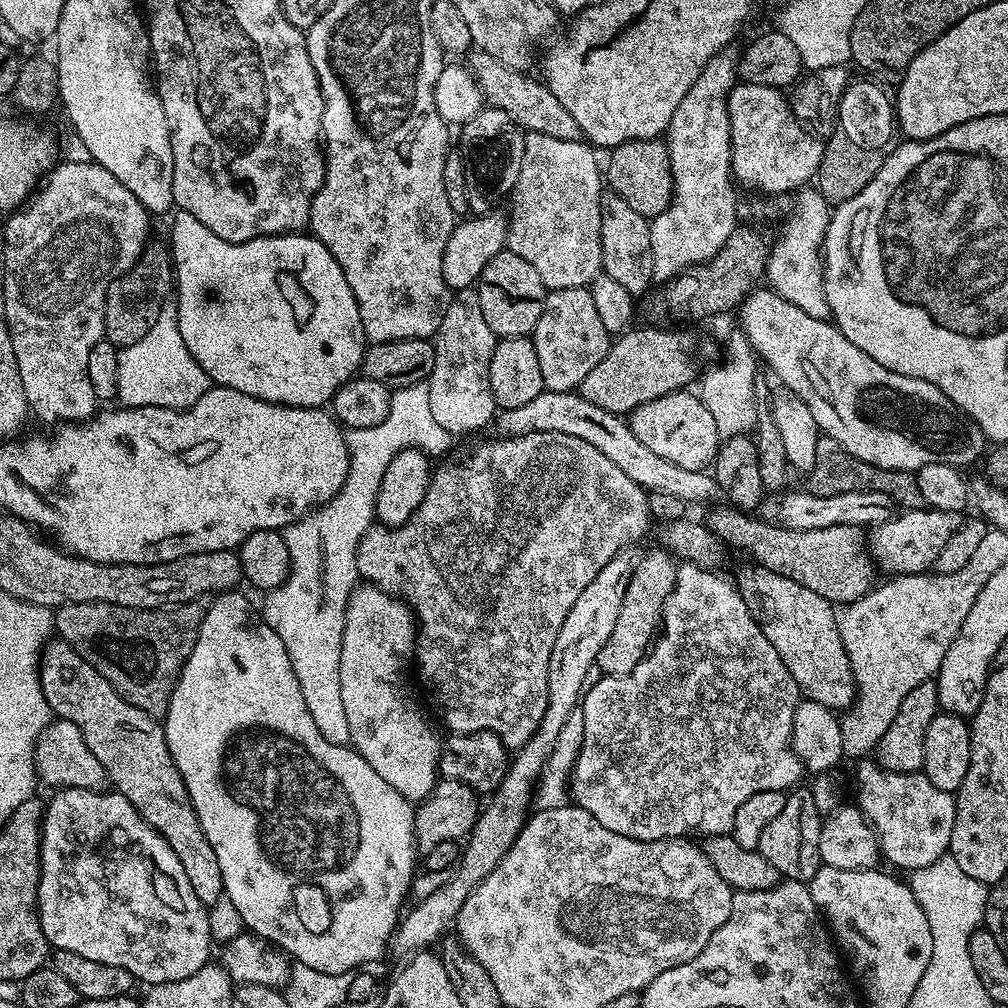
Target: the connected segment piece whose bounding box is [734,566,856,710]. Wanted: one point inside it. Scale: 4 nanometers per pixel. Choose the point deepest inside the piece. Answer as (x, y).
(804, 627)

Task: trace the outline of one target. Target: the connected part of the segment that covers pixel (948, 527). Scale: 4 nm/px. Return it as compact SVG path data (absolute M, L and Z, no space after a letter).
M919 507L902 514L900 512L895 518L882 522L867 533L868 551L879 561L882 568L884 563L888 574L915 576L927 573L935 565L942 546L950 542L950 534L954 534L954 530L958 530L962 522L961 513Z

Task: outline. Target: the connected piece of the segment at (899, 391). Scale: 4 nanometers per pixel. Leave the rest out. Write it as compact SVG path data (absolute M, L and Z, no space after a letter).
M768 286L753 288L740 304L738 315L740 315L738 328L744 332L755 355L763 363L765 360L772 367L773 374L784 383L781 385L787 391L793 392L795 396L802 398L802 402L806 402L806 406L810 406L810 414L814 414L814 422L821 433L834 438L834 442L838 442L840 447L848 451L854 458L868 463L874 468L883 469L888 474L893 474L892 472L915 474L918 469L930 462L946 462L947 464L965 466L964 464L974 463L976 459L977 463L985 455L986 437L984 431L958 406L954 406L954 402L950 402L950 398L946 398L946 394L942 394L942 390L938 390L938 386L934 386L930 382L922 382L922 378L906 378L906 374L894 374L894 370L886 370L886 366L874 362L874 358L870 358L870 354L866 354L866 350L858 350L858 346L854 346L854 342L850 342L850 338L846 338L846 334L842 334L831 319L810 318L810 314L806 314L806 310L798 310L798 306L786 302L786 298L782 298Z

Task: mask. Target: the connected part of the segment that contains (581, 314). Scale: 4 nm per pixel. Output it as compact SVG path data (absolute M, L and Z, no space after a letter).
M587 286L581 288L554 289L549 291L546 302L542 306L542 314L538 317L538 326L534 326L531 337L534 350L538 353L538 366L542 370L542 382L550 392L571 392L579 389L582 378L606 358L610 337L606 326L602 326L594 298L590 298Z

